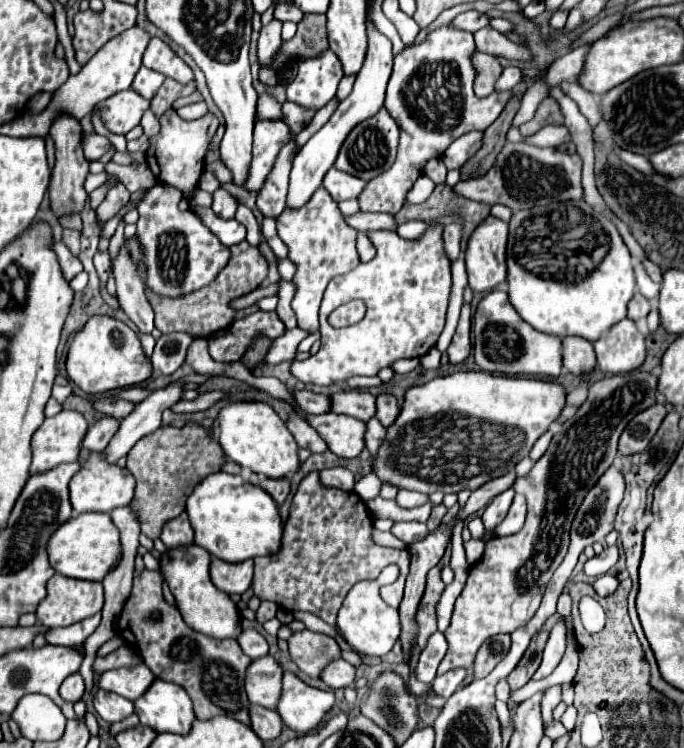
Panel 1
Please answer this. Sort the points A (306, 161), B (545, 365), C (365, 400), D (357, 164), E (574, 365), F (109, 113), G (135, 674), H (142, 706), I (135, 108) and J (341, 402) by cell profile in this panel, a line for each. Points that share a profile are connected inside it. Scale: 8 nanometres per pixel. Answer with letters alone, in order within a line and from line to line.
A
B
C J
D
E
F I
G
H

